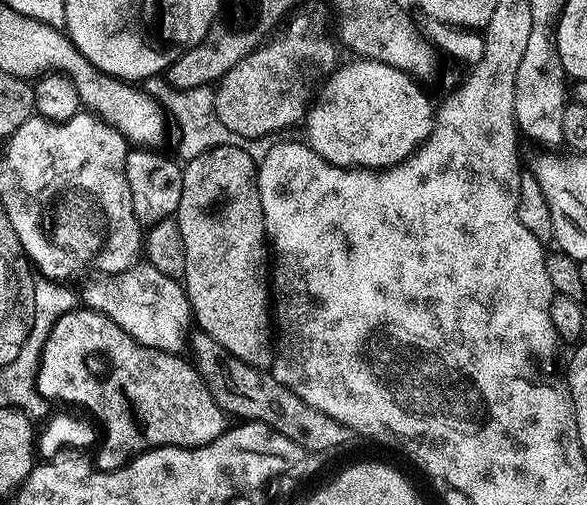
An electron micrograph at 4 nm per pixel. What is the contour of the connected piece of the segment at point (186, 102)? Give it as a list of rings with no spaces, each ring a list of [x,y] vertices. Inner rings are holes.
[[[157,75],[147,78],[146,92],[160,102],[171,120],[172,117],[176,120],[176,129],[180,132],[181,158],[179,157],[179,160],[181,162],[192,161],[198,155],[202,155],[214,147],[238,145],[242,146],[251,155],[253,161],[259,163],[268,154],[270,147],[276,145],[277,138],[273,135],[250,137],[247,140],[242,135],[234,135],[234,131],[230,131],[230,127],[226,127],[226,123],[222,123],[222,119],[218,119],[214,107],[214,92],[207,85],[194,87],[193,89],[176,89],[168,81],[167,76]]]

